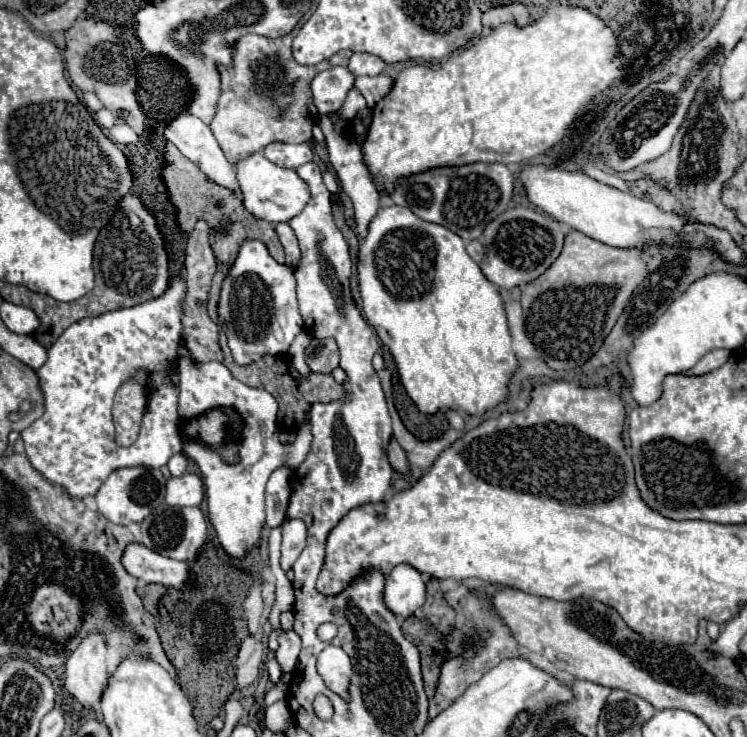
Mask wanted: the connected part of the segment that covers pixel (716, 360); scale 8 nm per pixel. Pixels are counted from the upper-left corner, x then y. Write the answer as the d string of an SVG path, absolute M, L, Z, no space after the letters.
M715 349L715 351L709 351L693 369L689 369L689 375L703 375L703 373L709 373L717 367L721 367L727 359L729 359L729 351L727 349Z

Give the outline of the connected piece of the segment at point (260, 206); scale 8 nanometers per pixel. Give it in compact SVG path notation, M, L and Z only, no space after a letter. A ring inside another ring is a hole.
M253 153L247 159L237 163L237 181L241 185L243 203L251 215L269 223L283 223L291 221L309 201L309 187L305 181L293 171L279 167L263 157L263 153Z

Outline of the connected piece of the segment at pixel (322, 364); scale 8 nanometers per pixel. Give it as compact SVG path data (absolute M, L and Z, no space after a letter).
M333 337L315 339L305 349L305 361L313 373L333 373L339 367L339 347Z

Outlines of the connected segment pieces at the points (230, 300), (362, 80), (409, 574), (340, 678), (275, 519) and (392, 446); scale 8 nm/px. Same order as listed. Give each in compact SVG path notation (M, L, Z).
M245 241L225 277L219 301L219 325L225 331L233 359L239 365L257 361L263 355L287 353L295 335L303 331L293 269L269 257L261 241Z
M389 75L357 77L353 87L367 99L367 105L373 107L379 99L383 99L383 97L391 91L391 87L393 87L393 77L389 77Z
M409 563L397 565L387 575L385 603L399 617L411 617L425 603L427 587L423 575Z
M327 645L317 657L317 673L325 681L325 687L337 693L341 699L349 699L351 661L349 655L335 645Z
M289 465L279 467L271 473L265 493L266 524L273 529L285 521L289 495L293 485L293 469Z
M391 437L391 441L389 441L389 447L387 447L387 459L389 459L391 467L393 467L399 475L409 473L409 459L407 459L403 447L395 441L395 437Z

